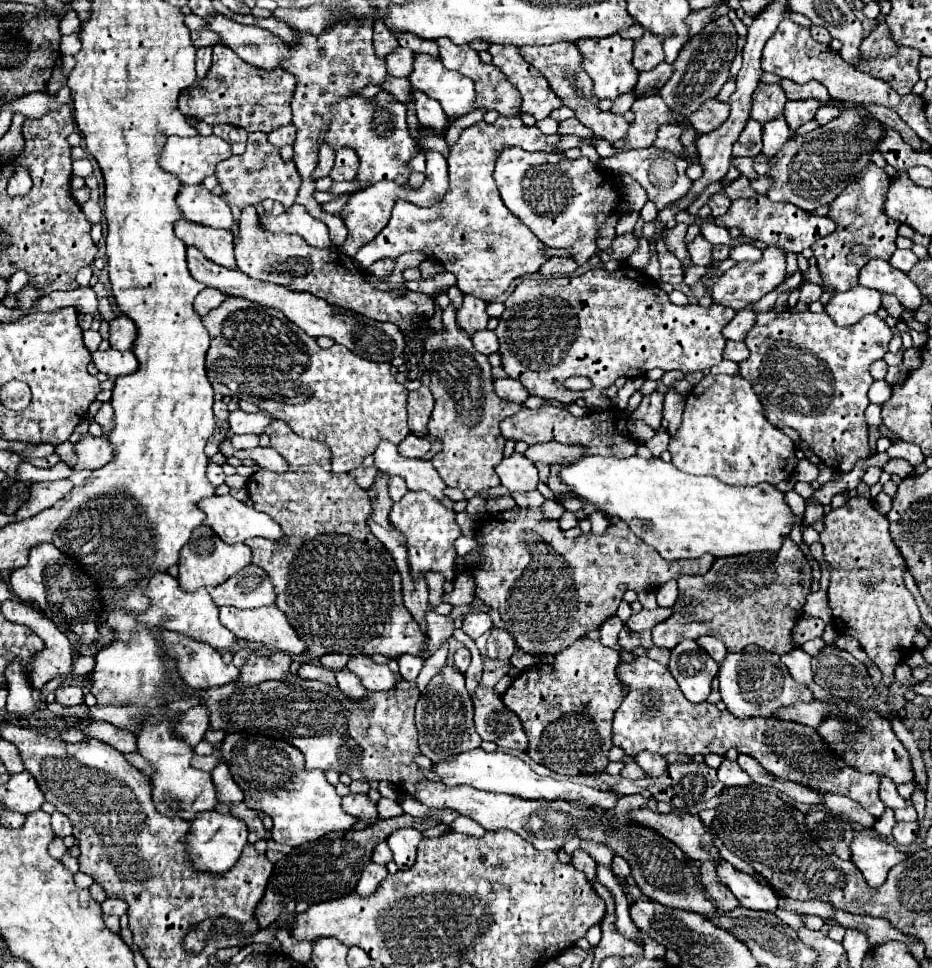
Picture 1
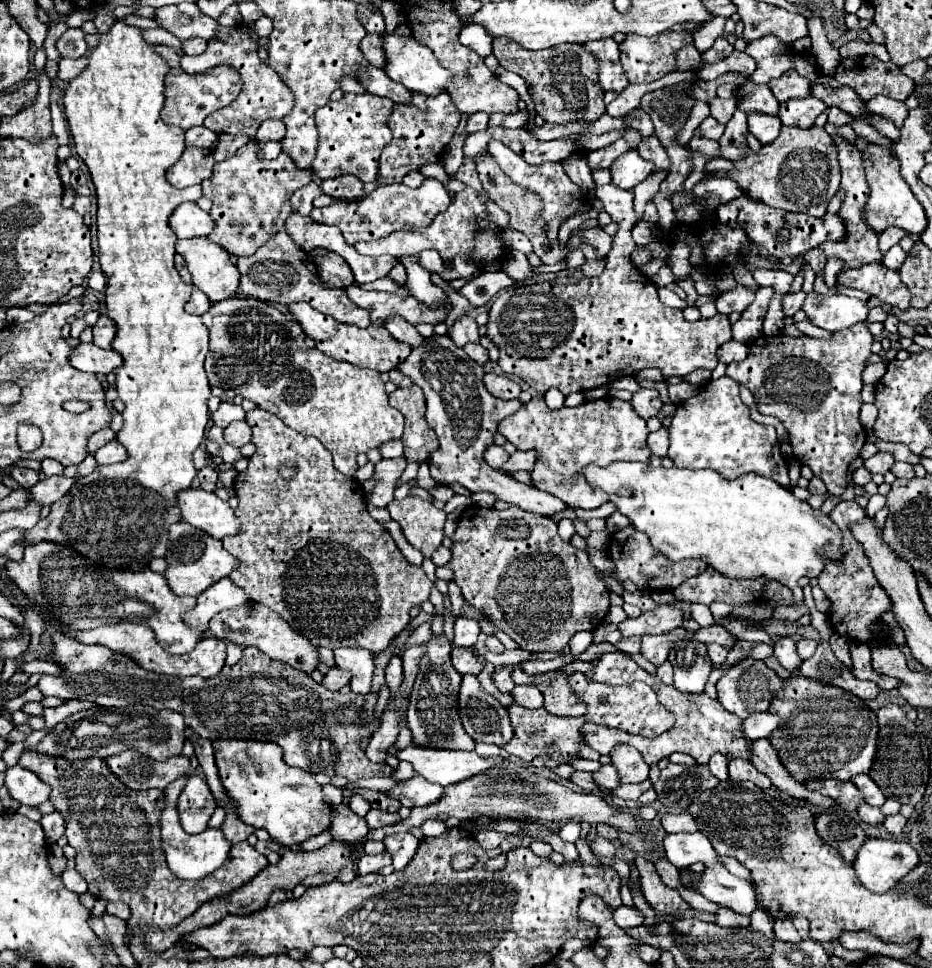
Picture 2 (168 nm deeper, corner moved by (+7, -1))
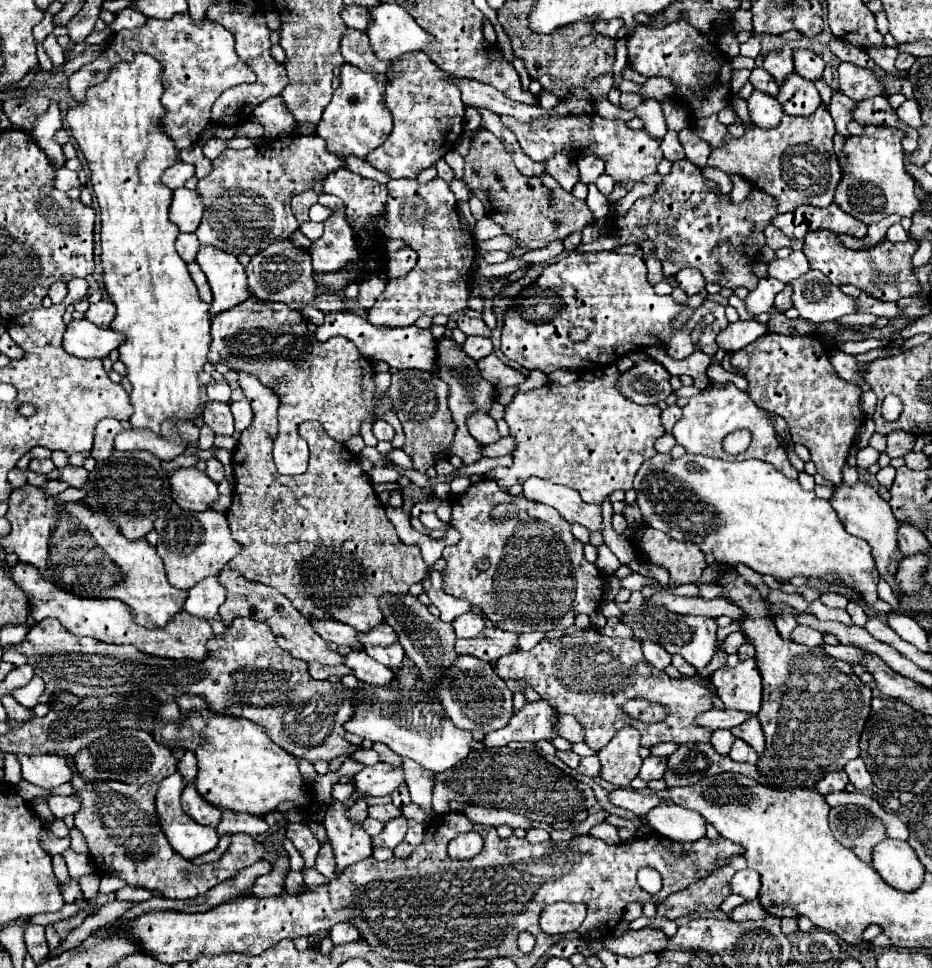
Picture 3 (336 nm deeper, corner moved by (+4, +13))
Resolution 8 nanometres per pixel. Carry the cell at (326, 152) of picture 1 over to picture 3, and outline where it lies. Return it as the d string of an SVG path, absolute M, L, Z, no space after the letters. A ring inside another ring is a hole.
M310 189L310 193L300 193L292 199L292 211L294 211L294 217L298 219L298 225L308 221L308 209L314 203L318 203L318 193L314 193L314 189Z

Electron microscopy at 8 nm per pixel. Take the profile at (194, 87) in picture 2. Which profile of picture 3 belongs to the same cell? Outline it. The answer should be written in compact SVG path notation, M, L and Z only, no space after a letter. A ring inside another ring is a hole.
M176 13L176 17L168 21L146 19L142 27L122 29L110 37L102 55L84 65L70 77L70 93L78 103L84 103L86 89L102 83L108 73L122 61L132 61L134 53L148 53L162 65L162 83L164 95L162 105L166 115L160 119L160 125L168 137L172 137L178 151L194 145L204 127L210 125L210 109L214 101L230 87L242 83L254 83L254 71L236 55L234 37L222 25L202 19L200 23L192 21L188 13Z

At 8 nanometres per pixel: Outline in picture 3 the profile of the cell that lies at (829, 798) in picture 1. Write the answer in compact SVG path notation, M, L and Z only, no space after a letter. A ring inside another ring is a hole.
M748 717L742 725L732 727L730 731L732 731L734 737L738 737L738 739L746 741L748 745L752 745L758 753L764 751L764 733L762 733L758 717Z

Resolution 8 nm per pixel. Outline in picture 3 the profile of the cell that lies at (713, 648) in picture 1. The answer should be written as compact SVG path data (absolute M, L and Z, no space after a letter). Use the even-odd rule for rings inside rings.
M740 631L730 633L730 635L726 637L726 641L724 641L724 651L726 651L728 655L732 655L732 653L736 653L736 651L740 649L742 643L744 643L744 635L742 635Z

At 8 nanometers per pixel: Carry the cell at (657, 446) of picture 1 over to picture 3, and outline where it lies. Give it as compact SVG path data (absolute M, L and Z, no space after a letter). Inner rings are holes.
M670 405L662 411L662 425L664 429L670 433L672 431L672 425L682 417L682 409L678 405Z

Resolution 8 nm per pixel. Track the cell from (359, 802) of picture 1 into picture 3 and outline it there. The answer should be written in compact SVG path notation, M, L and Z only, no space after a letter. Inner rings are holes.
M342 803L328 805L322 823L334 849L336 873L342 873L352 863L364 861L372 855L372 837L368 837L360 825L354 825L348 819L348 811Z

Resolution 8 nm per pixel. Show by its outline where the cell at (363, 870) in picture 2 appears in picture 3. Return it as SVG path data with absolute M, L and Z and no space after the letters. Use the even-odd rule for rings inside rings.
M396 817L392 821L388 821L382 829L380 835L374 837L374 847L390 847L394 849L398 843L402 843L404 835L408 829L408 821L406 817Z

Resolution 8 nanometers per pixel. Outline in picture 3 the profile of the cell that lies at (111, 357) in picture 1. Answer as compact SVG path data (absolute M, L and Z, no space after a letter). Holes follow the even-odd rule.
M88 319L70 321L64 333L64 349L74 357L84 359L104 359L112 349L118 349L122 341L124 337L120 333L114 333L112 329L100 329Z

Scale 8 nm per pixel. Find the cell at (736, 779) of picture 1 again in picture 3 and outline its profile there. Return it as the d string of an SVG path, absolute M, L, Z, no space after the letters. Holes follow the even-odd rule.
M712 731L712 737L710 737L710 743L714 745L714 749L720 753L720 755L728 755L732 743L734 743L734 735L730 731Z

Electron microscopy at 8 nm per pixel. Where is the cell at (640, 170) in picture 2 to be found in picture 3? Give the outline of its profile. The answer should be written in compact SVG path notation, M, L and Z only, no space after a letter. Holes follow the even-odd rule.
M550 113L550 131L540 127L540 121L520 123L514 117L504 115L502 123L518 137L520 145L526 147L526 155L532 161L546 161L552 153L566 153L572 161L578 161L584 155L602 157L606 163L606 173L618 183L624 179L642 181L642 177L654 175L658 163L662 161L660 139L650 137L646 131L634 131L626 121L604 119L598 113L584 115L556 115Z

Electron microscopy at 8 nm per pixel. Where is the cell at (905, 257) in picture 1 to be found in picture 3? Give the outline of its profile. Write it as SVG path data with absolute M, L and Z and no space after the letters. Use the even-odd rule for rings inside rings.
M896 223L896 225L892 225L892 227L886 231L886 239L888 239L888 241L894 241L894 243L906 241L906 239L908 239L908 233L902 229L900 223Z

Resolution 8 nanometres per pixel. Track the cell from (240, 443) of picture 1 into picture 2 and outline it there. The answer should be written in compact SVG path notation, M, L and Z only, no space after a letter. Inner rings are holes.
M245 421L241 423L231 423L227 429L225 429L225 441L233 447L243 447L251 441L251 431L249 431L249 425Z

